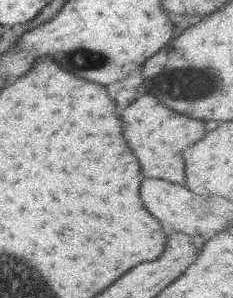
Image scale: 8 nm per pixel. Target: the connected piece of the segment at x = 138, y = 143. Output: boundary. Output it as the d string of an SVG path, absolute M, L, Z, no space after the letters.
M150 93L138 97L134 103L130 103L124 113L124 137L136 159L140 161L142 173L146 177L166 179L178 185L184 185L184 161L182 153L188 145L200 141L204 137L204 121L192 119L180 112L166 107L158 99L154 99Z

